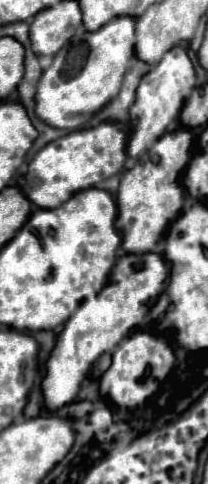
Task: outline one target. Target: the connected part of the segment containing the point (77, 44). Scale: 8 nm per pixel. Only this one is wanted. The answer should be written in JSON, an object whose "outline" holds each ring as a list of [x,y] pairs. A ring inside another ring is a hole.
{"outline":[[[116,16],[108,24],[104,24],[96,32],[78,32],[62,50],[54,56],[52,66],[42,74],[38,82],[36,92],[36,114],[54,128],[66,128],[76,130],[88,122],[82,118],[90,118],[94,112],[98,112],[104,104],[108,104],[120,90],[124,74],[128,70],[128,62],[134,58],[134,44],[136,44],[136,30],[134,30],[134,18],[132,16]]]}

